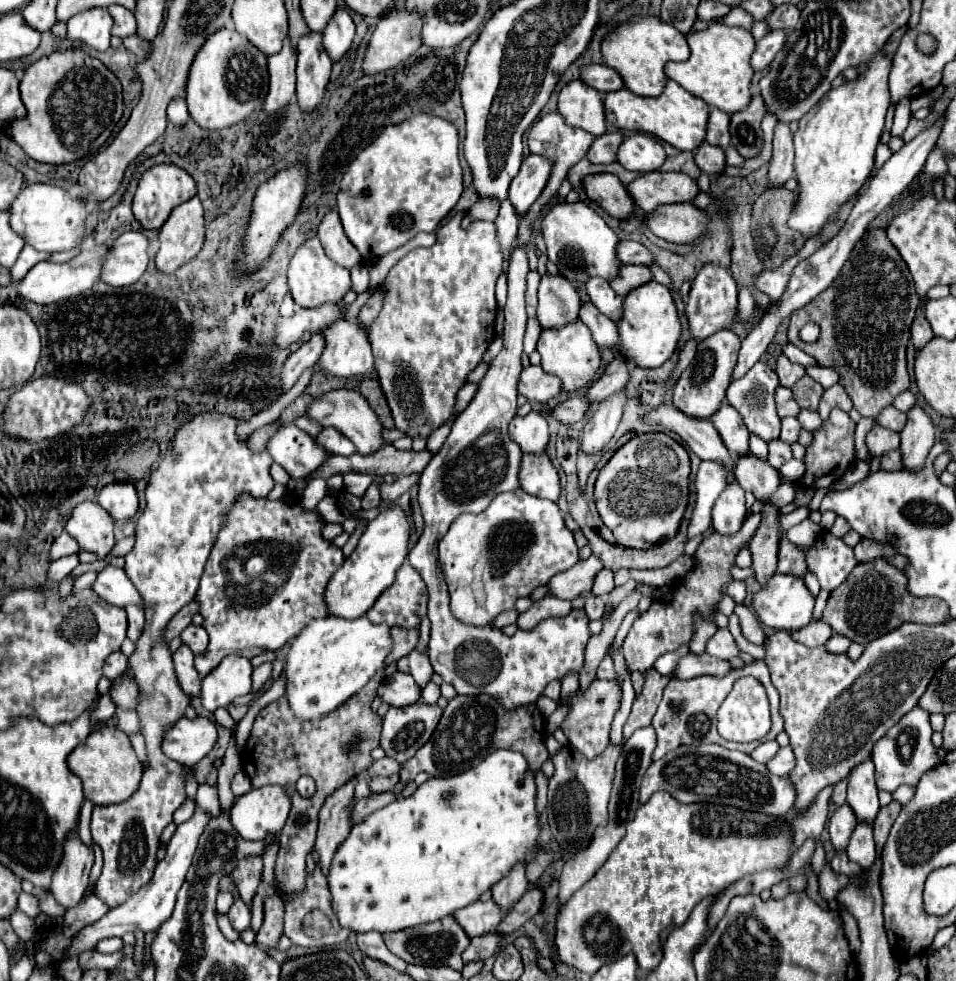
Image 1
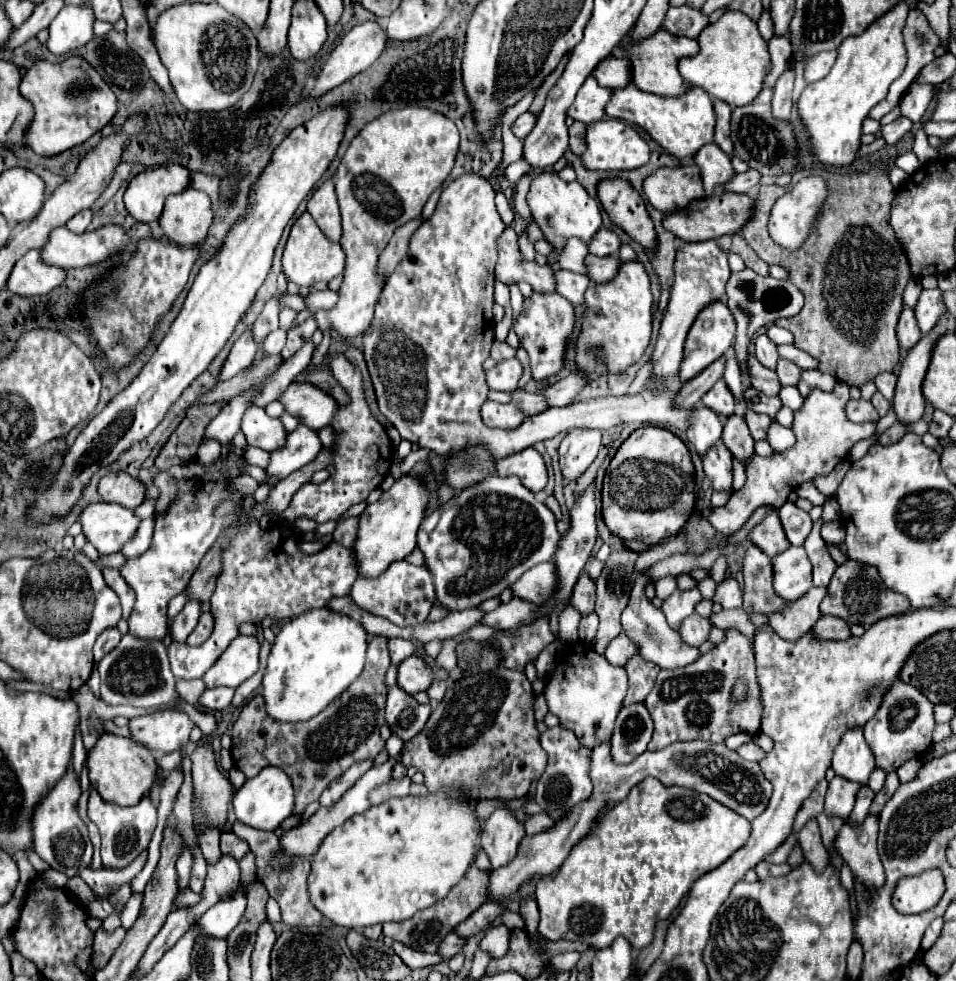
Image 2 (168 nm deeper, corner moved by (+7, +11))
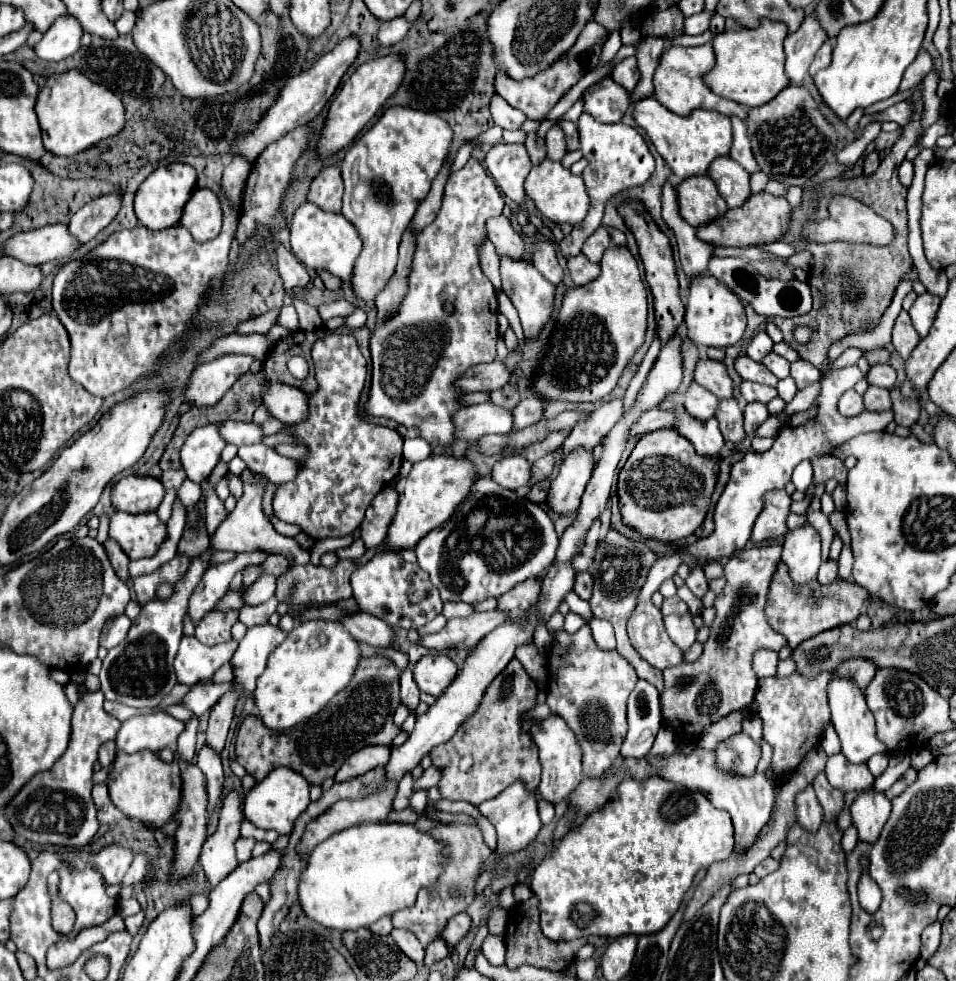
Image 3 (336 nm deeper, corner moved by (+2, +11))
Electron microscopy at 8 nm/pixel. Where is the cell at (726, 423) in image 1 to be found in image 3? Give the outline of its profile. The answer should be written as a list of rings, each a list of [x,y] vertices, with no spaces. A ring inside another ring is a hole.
[[[699,360],[695,368],[695,382],[705,390],[709,390],[711,394],[715,394],[719,400],[733,398],[733,382],[723,362]]]

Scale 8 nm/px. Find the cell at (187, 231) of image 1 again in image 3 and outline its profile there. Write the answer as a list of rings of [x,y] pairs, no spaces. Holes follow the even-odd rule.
[[[197,188],[183,208],[179,226],[187,228],[195,242],[213,240],[221,230],[223,210],[215,192],[207,188]]]

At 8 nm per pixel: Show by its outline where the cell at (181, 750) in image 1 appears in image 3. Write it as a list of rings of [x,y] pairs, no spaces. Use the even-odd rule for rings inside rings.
[[[167,712],[139,714],[121,724],[121,730],[115,738],[117,750],[137,752],[149,748],[153,752],[159,752],[163,748],[175,748],[175,742],[183,728],[185,722],[173,718]]]

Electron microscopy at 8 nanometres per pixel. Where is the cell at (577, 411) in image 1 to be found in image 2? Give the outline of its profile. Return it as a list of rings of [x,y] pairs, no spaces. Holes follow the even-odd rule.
[[[516,388],[516,390],[512,392],[512,402],[514,402],[526,416],[538,414],[538,412],[542,412],[542,410],[548,408],[548,404],[546,404],[546,400],[544,400],[542,394],[530,394],[530,392],[520,390],[520,388]]]

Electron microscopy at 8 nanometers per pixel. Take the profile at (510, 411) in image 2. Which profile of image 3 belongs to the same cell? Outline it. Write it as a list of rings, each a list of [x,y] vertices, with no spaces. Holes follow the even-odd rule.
[[[485,402],[467,406],[459,414],[454,414],[453,423],[457,426],[457,432],[452,455],[460,458],[469,449],[468,444],[479,440],[483,434],[507,434],[513,428],[513,414],[493,402]]]

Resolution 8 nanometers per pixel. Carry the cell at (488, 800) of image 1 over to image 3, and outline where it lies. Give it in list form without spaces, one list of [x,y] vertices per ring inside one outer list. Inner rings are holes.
[[[361,822],[349,826],[347,830],[329,836],[313,850],[299,882],[301,908],[315,922],[339,932],[367,928],[381,916],[391,916],[399,910],[413,906],[421,888],[429,890],[435,886],[443,868],[451,862],[451,856],[447,856],[445,850],[447,842],[441,842],[423,830],[417,830],[415,824]]]

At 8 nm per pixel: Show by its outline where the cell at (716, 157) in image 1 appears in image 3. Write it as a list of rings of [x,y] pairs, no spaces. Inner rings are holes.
[[[729,156],[715,158],[711,162],[707,174],[717,184],[717,190],[729,208],[743,206],[745,198],[749,198],[749,194],[751,194],[749,174],[733,158],[729,158]]]

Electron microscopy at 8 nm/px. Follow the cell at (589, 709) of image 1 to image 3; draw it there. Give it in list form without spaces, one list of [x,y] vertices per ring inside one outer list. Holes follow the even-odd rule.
[[[585,624],[573,636],[565,630],[553,634],[553,648],[547,656],[547,704],[559,714],[579,738],[583,748],[583,776],[599,778],[619,756],[619,746],[627,734],[627,698],[639,680],[633,666],[615,650],[603,652],[595,646],[591,628]]]

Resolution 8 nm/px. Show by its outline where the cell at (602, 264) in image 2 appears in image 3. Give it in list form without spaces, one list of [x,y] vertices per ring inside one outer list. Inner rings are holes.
[[[579,254],[579,256],[571,258],[569,272],[571,272],[571,278],[573,278],[575,286],[583,286],[583,284],[593,282],[601,274],[601,266],[593,264],[591,260],[587,260],[585,254]]]

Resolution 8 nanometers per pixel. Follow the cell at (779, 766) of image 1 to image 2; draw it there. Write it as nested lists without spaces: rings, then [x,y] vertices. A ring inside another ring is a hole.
[[[746,742],[746,744],[742,744],[740,748],[736,748],[736,752],[738,752],[742,758],[750,760],[750,762],[760,762],[760,760],[766,756],[754,742]]]

